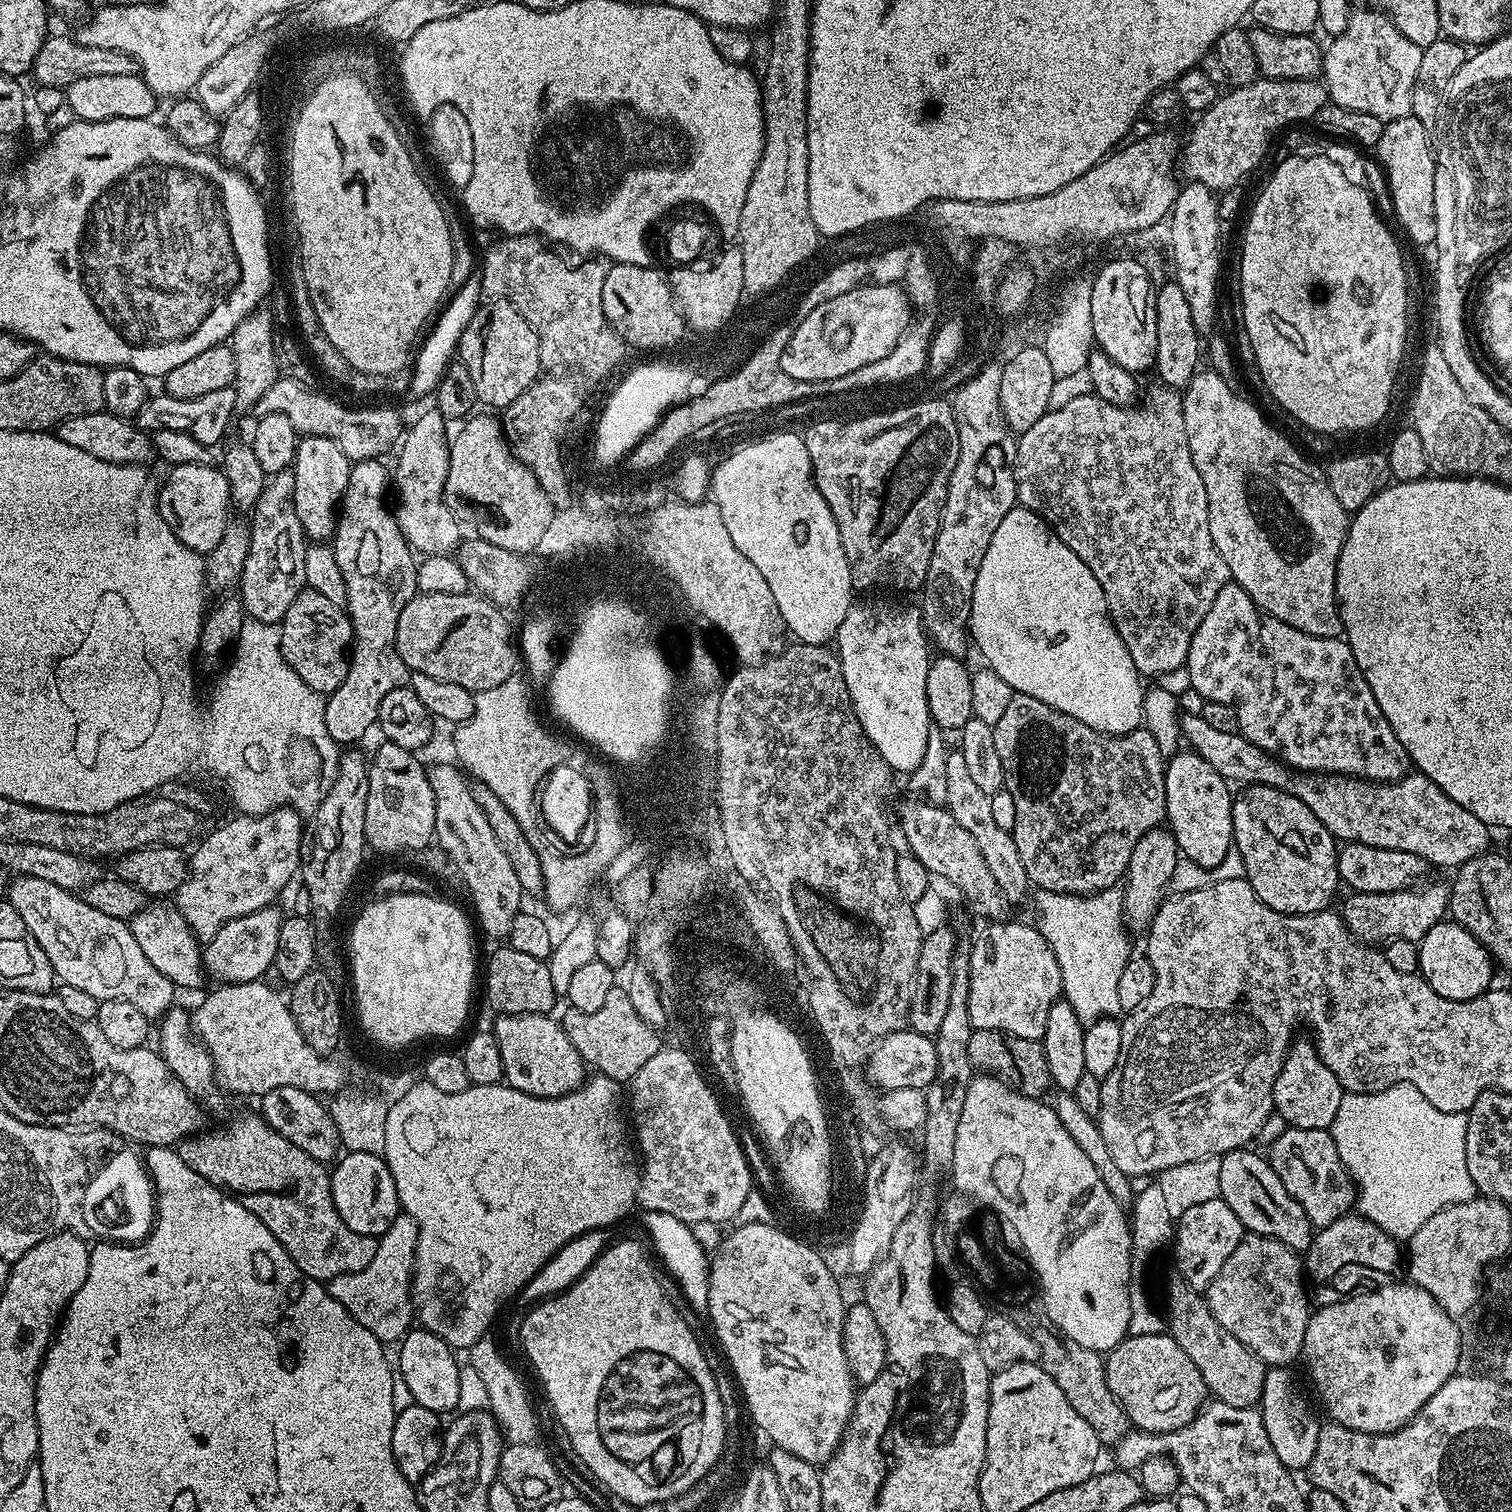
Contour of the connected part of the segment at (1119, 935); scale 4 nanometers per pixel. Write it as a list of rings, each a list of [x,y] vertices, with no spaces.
[[[1039,889],[1035,894],[1037,895],[1036,906],[1038,908],[1038,914],[1041,920],[1041,922],[1039,921],[1040,932],[1045,938],[1047,938],[1048,944],[1054,950],[1055,957],[1058,958],[1060,973],[1062,974],[1063,978],[1063,986],[1061,988],[1063,997],[1067,1000],[1068,1004],[1073,1006],[1074,1012],[1085,1026],[1093,1024],[1094,1021],[1117,1015],[1120,1012],[1120,1003],[1118,1002],[1118,979],[1120,979],[1120,977],[1122,976],[1122,970],[1125,968],[1131,955],[1131,953],[1129,953],[1130,946],[1128,944],[1126,934],[1122,930],[1122,926],[1124,927],[1124,915],[1121,897],[1117,893],[1116,895],[1114,895],[1110,892],[1106,892],[1104,894],[1100,892],[1095,894],[1077,894],[1051,892],[1045,889]]]

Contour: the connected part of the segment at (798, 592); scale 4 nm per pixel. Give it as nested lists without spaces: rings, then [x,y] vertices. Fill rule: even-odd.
[[[799,431],[776,432],[753,444],[752,441],[744,443],[738,454],[723,457],[711,469],[710,496],[722,514],[722,522],[726,522],[726,531],[734,546],[738,546],[738,550],[758,566],[762,578],[766,578],[789,633],[802,644],[827,645],[842,626],[846,610],[854,603],[854,589],[834,514],[830,514],[830,506],[826,506],[812,479],[812,463],[803,435]]]

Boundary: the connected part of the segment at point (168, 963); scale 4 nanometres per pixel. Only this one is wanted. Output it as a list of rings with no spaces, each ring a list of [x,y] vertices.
[[[148,902],[130,920],[130,927],[134,934],[134,942],[142,946],[142,952],[177,989],[196,988],[203,980],[206,973],[202,967],[202,944],[192,933],[192,927],[182,918],[182,914],[172,902]]]

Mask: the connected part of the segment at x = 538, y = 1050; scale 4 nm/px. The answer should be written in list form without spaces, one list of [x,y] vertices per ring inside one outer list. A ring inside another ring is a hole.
[[[548,1014],[497,1015],[494,1031],[502,1054],[504,1080],[509,1088],[517,1088],[531,1096],[564,1096],[567,1092],[575,1092],[585,1083],[585,1060],[564,1032],[563,1023],[552,1018]]]

